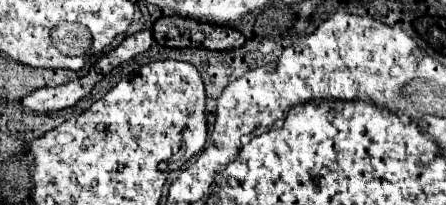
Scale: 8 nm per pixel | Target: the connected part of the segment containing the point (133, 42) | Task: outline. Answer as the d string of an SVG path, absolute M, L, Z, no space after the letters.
M142 30L142 32L136 32L136 34L124 38L122 44L118 48L113 49L109 55L119 59L118 64L122 64L130 56L136 56L136 54L148 50L150 44L152 44L152 30Z

